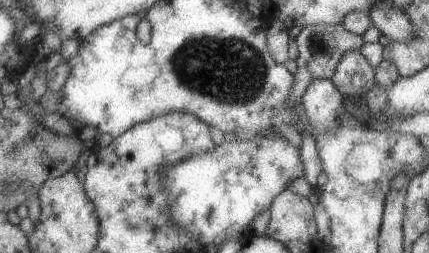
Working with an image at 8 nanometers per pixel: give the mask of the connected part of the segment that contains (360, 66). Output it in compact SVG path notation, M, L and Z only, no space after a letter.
M347 50L347 53L341 54L330 80L344 98L359 96L373 87L374 69L359 51Z

